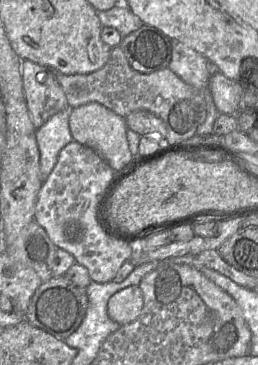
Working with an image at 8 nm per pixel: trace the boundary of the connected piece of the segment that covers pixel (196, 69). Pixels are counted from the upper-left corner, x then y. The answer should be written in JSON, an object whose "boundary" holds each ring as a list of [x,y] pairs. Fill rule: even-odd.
{"boundary":[[[170,40],[171,60],[168,68],[186,84],[200,92],[205,101],[206,118],[196,130],[196,135],[207,136],[220,115],[209,90],[209,79],[216,67],[203,55],[176,40]]]}

